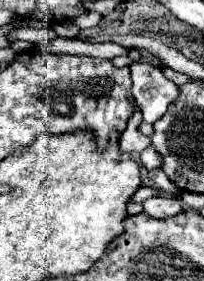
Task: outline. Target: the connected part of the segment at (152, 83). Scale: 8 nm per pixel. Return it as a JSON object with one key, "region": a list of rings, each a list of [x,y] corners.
{"region":[[[133,62],[129,68],[133,78],[131,92],[135,96],[137,106],[143,112],[143,122],[153,124],[179,96],[179,86],[167,80],[161,68],[151,66],[147,62]]]}

